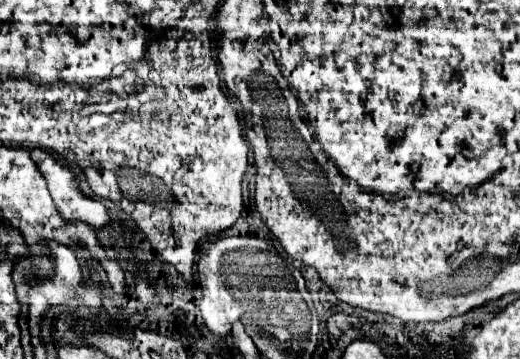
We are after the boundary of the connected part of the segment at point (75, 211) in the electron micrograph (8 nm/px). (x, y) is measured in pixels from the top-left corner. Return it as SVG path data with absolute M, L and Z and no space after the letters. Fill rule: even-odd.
M31 149L31 157L47 179L51 197L55 199L65 219L81 219L83 223L89 223L93 227L103 227L109 221L103 205L77 191L75 173L67 165L59 163L57 159L53 159L51 153L43 149Z

